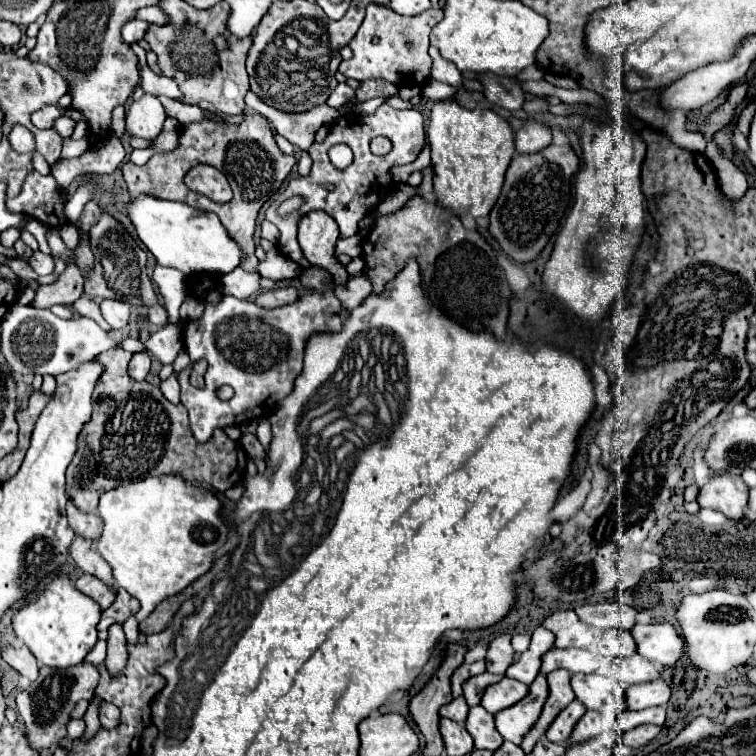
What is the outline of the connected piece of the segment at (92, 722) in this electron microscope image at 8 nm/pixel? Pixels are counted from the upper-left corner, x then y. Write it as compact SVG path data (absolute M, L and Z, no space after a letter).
M94 697L94 699L90 701L90 707L88 707L86 715L84 715L84 723L86 723L86 733L84 733L84 739L92 737L92 735L100 729L100 721L98 721L98 703L100 703L100 701L102 701L102 699Z

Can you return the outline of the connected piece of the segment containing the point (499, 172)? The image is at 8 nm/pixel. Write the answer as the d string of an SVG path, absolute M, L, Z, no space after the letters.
M454 99L438 101L428 121L428 141L432 149L434 191L438 203L456 215L470 211L472 215L488 215L496 203L504 173L514 157L514 131L510 123L494 113L492 105L478 101L478 107L466 109Z

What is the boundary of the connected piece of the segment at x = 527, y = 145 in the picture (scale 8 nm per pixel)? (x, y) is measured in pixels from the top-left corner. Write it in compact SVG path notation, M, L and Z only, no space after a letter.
M526 121L516 133L516 153L538 153L552 143L552 127L544 121Z

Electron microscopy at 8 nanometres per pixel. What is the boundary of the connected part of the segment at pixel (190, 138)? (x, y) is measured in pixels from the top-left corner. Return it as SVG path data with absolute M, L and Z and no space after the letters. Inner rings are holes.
M248 113L240 125L226 125L226 123L216 123L216 121L208 119L208 121L200 121L200 123L182 125L178 129L178 133L180 133L180 141L174 151L154 153L150 157L150 161L142 167L138 167L134 163L122 165L130 201L134 201L134 197L140 197L140 195L150 195L156 199L182 201L182 203L188 203L202 211L214 211L220 217L222 225L228 229L230 237L246 253L246 261L242 263L242 269L256 271L254 267L258 265L258 259L254 257L254 247L256 247L254 229L256 229L258 211L280 189L280 185L288 177L290 169L294 167L296 159L280 151L274 135L270 131L268 121L258 113ZM200 163L212 165L226 175L226 179L234 191L234 197L228 203L210 201L204 195L198 195L186 187L184 175L192 169L192 165L200 165Z

